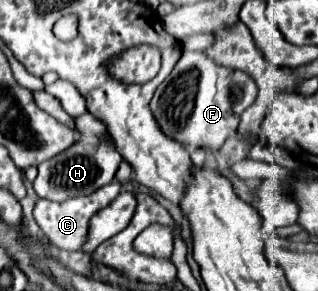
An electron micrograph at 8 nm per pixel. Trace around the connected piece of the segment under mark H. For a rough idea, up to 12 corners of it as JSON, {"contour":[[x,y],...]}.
{"contour":[[90,112],[80,138],[38,164],[38,198],[64,202],[114,180],[122,156]]}

